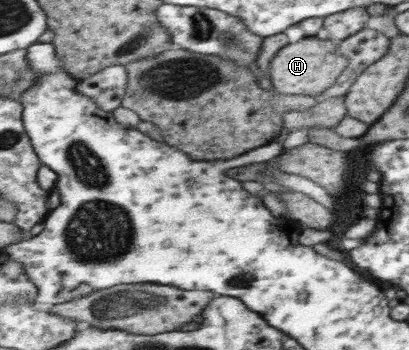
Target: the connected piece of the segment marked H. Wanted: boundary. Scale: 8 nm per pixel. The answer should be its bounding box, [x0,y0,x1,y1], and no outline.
[269,37,349,96]

